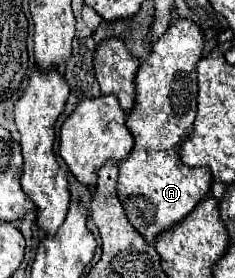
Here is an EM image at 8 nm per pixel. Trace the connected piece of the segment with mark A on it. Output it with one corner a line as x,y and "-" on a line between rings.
173,20
171,28
153,42
147,60
135,76
137,102
127,118
135,138
131,156
119,164
117,196
127,220
137,232
155,244
157,236
181,222
211,190
211,170
189,168
181,162
179,148
193,132
197,114
197,62
203,58
203,34
191,20

